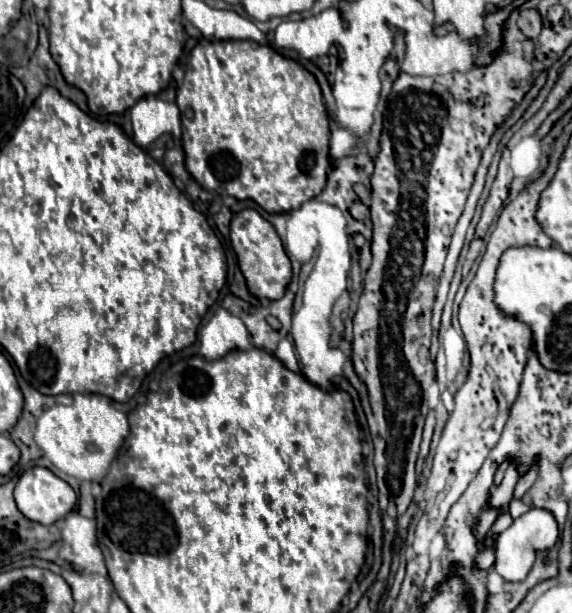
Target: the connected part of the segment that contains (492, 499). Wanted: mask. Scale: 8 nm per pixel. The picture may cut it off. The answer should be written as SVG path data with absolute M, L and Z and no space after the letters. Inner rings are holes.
M512 464L512 466L506 470L502 482L500 482L498 486L492 486L489 497L489 504L492 507L500 507L502 504L508 504L508 502L512 500L514 486L516 486L516 482L518 482L518 478L520 478L520 474L518 474L516 468L518 468L518 464Z

